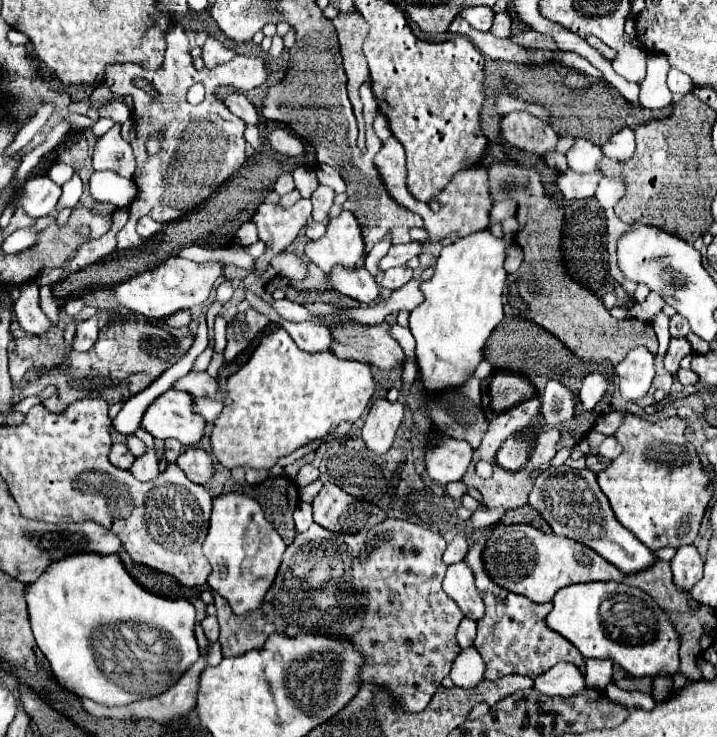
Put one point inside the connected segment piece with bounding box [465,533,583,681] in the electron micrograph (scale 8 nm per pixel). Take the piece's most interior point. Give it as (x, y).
(512, 637)

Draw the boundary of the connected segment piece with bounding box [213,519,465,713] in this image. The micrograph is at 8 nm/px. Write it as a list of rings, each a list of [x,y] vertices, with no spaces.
[[[387,519],[371,531],[357,535],[331,533],[321,525],[311,523],[311,527],[305,533],[297,533],[287,547],[275,583],[267,591],[261,609],[235,615],[229,603],[213,593],[221,625],[219,643],[223,657],[237,657],[245,651],[259,649],[271,633],[283,633],[289,637],[303,633],[349,637],[365,657],[361,681],[387,687],[403,711],[419,713],[427,707],[437,689],[441,689],[443,677],[449,675],[457,653],[461,653],[455,631],[465,615],[441,589],[447,569],[441,559],[445,547],[447,543],[439,533],[403,519]]]

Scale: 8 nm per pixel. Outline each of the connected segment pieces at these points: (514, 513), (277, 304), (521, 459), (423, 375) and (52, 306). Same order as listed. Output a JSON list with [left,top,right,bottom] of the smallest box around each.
[[501,505,549,531],[271,299,323,323],[497,433,535,471],[409,231,507,399],[40,285,59,323]]

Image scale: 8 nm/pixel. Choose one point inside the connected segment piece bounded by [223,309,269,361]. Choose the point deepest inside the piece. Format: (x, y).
(241, 329)

